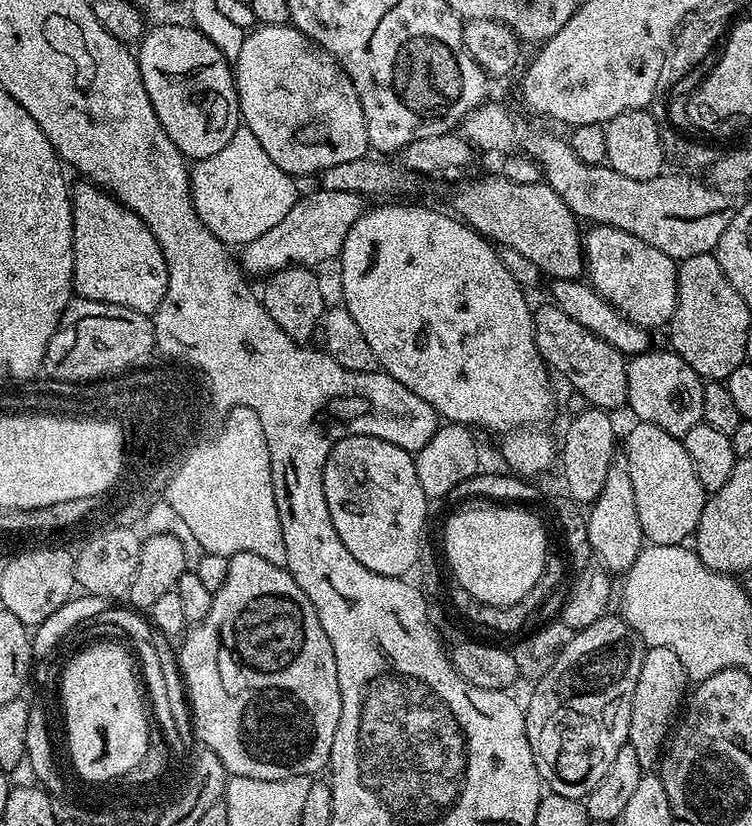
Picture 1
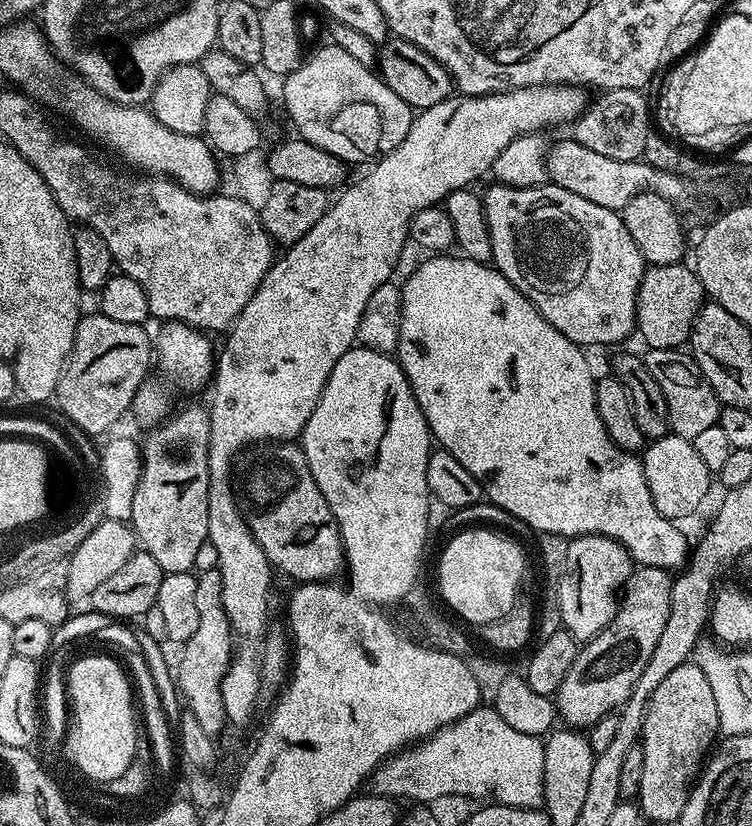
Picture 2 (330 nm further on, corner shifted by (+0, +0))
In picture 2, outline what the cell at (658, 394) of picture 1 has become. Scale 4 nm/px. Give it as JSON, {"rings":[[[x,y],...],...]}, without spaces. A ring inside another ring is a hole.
{"rings":[[[648,348],[645,353],[642,359],[646,370],[654,374],[654,382],[658,382],[658,390],[662,390],[662,398],[666,398],[671,435],[681,436],[691,441],[698,438],[698,434],[705,432],[709,426],[718,423],[721,402],[714,394],[710,382],[706,382],[695,360],[687,351],[680,348]]]}

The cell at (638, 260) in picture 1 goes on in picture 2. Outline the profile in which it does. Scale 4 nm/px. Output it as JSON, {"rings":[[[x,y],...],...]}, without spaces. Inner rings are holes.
{"rings":[[[551,182],[539,184],[536,188],[511,188],[498,183],[493,183],[491,187],[483,189],[482,192],[484,217],[486,218],[486,226],[490,230],[491,263],[537,308],[542,314],[542,318],[546,318],[546,322],[550,322],[550,326],[554,326],[554,330],[562,330],[562,334],[566,334],[566,338],[570,338],[575,344],[581,346],[620,344],[628,335],[633,335],[636,332],[638,286],[642,282],[642,274],[646,265],[638,246],[634,246],[634,238],[630,238],[630,230],[626,230],[623,215],[606,206],[598,206],[594,202],[589,202],[586,198],[581,198],[579,194],[570,194],[570,190],[562,190],[562,186]]]}

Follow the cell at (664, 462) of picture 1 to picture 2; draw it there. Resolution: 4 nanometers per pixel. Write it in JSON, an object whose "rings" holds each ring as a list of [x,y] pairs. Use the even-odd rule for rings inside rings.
{"rings":[[[671,434],[653,440],[643,449],[642,463],[646,486],[650,486],[650,498],[654,506],[658,506],[658,514],[673,522],[681,522],[699,510],[700,503],[708,496],[710,473],[698,450],[694,450],[692,441]]]}

